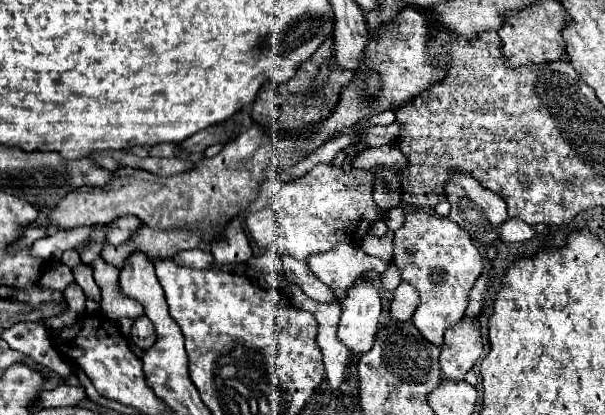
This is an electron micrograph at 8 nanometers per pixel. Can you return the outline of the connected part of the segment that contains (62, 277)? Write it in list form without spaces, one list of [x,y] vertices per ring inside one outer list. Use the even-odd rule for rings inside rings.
[[[62,263],[54,264],[41,278],[41,287],[64,291],[74,281],[72,270]]]

